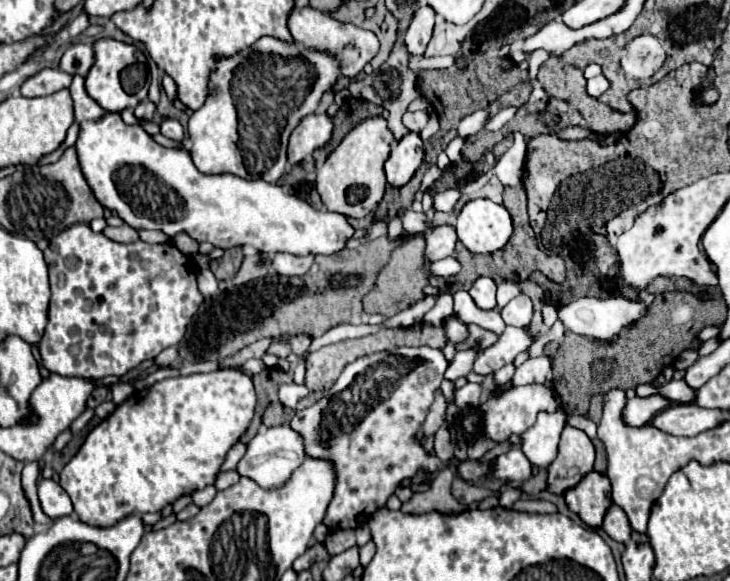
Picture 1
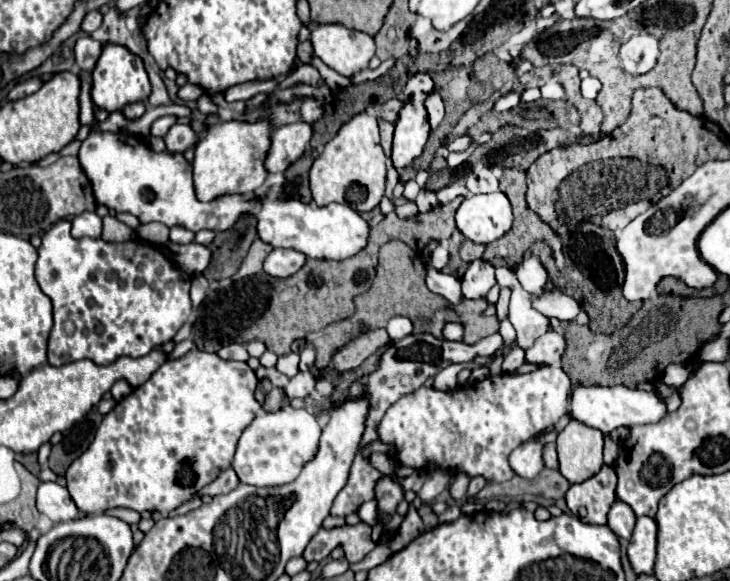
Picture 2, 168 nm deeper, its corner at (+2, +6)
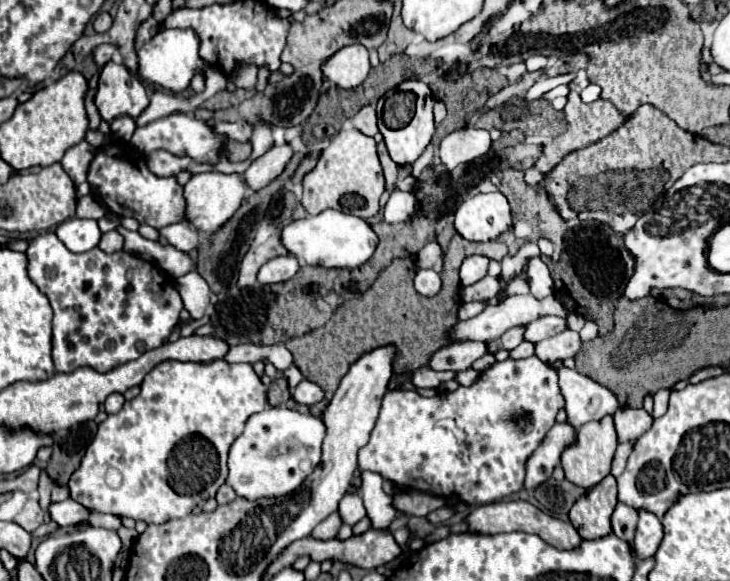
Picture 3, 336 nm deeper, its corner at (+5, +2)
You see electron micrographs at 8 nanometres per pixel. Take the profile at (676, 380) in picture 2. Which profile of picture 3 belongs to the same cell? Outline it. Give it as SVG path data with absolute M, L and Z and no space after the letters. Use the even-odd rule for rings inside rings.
M659 389L655 393L655 409L653 409L653 417L661 417L667 413L667 405L669 405L669 389Z

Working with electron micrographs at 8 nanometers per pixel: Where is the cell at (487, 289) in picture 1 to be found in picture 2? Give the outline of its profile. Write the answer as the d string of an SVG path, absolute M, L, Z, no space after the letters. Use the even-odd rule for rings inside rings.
M476 259L468 265L466 273L460 279L462 285L462 295L466 299L480 299L486 297L486 293L494 287L496 279L494 279L494 267L484 261L484 259Z

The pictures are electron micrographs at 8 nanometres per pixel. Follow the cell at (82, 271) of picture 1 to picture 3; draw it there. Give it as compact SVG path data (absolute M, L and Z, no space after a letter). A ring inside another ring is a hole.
M47 231L37 235L25 253L29 259L31 281L53 307L53 363L55 371L59 373L69 373L85 365L105 373L117 365L123 365L125 361L133 361L145 351L161 347L179 321L183 299L179 297L175 285L173 291L167 291L167 275L155 269L149 261L139 259L127 251L105 253L95 247L85 253L73 253L53 231Z

